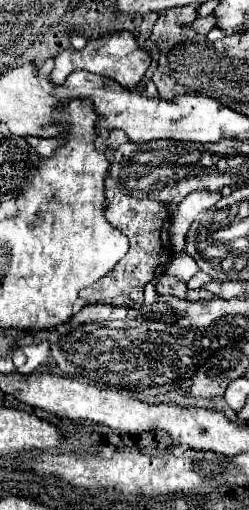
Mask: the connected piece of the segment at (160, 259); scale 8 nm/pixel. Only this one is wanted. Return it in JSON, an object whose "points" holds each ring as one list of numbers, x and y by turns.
{"points":[[122,192,108,194,108,200,110,200,110,206,106,210,106,218,114,228,118,228,130,240,130,250,114,266,114,270,110,270,104,278,94,282,92,286,84,288,80,292,80,298,86,304,96,304,96,302,110,304,110,300,114,300,116,296,128,296,134,302,142,302,144,286,152,278,160,276,166,270,168,260,172,258,172,244,170,244,170,234,168,234,172,216,170,216,170,210,160,202,146,202,146,200,134,202]]}

